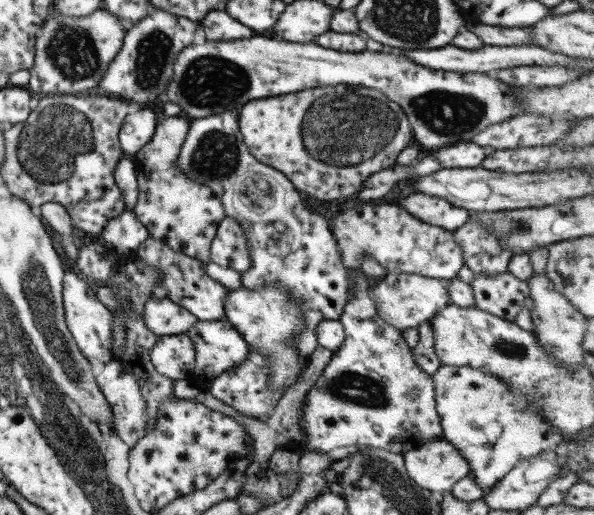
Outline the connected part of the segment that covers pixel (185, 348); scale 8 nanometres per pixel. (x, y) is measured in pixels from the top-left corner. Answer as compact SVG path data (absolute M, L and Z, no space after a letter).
M187 334L158 336L150 361L165 377L174 380L192 378L196 365L193 340Z

